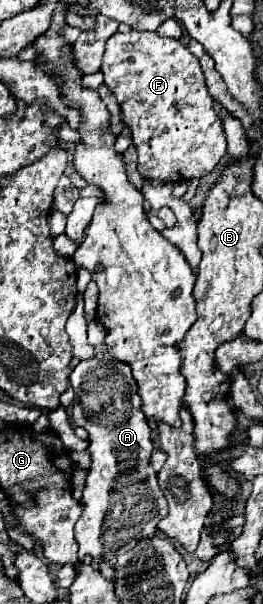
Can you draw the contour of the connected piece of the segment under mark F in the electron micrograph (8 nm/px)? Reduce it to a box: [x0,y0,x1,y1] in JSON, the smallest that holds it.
[101,33,227,183]

